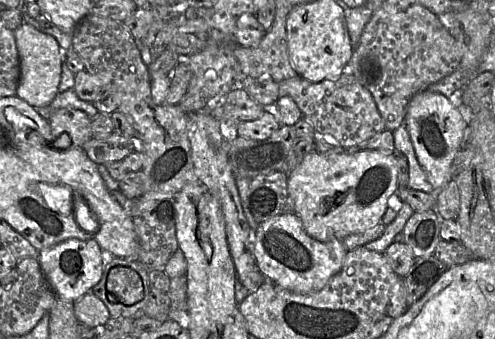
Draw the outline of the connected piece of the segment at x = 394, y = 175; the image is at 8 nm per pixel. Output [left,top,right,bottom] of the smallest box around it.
[288,148,398,242]

